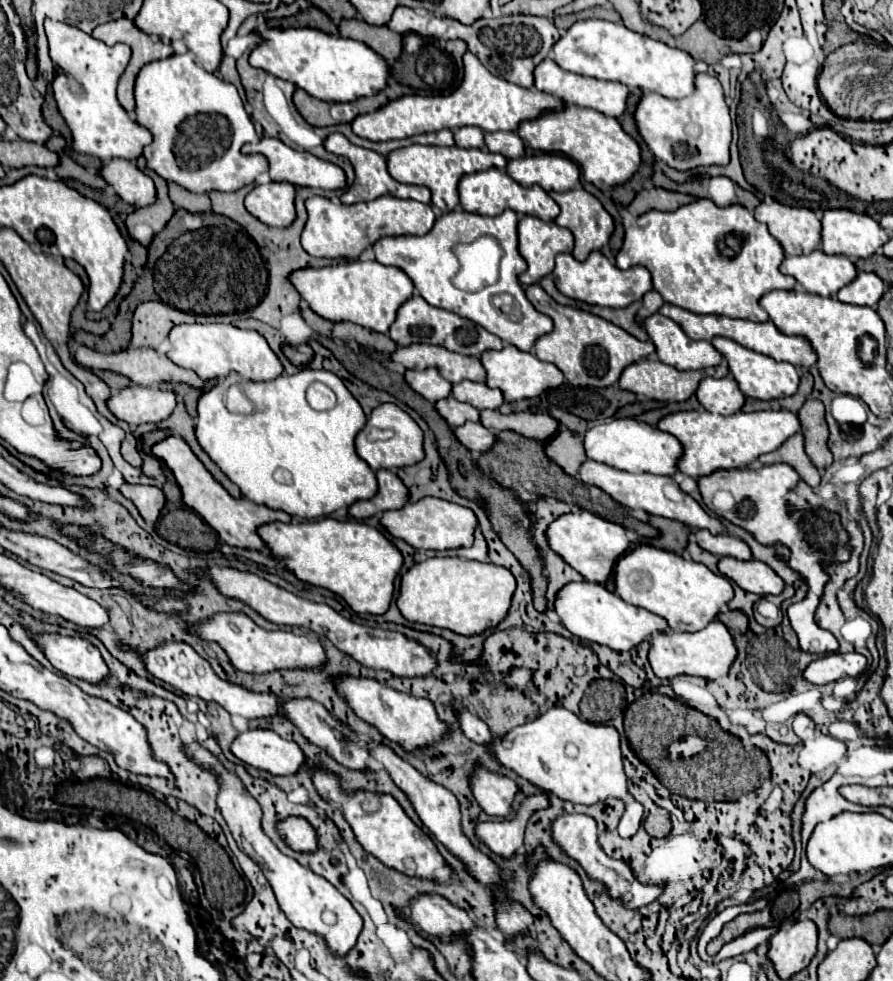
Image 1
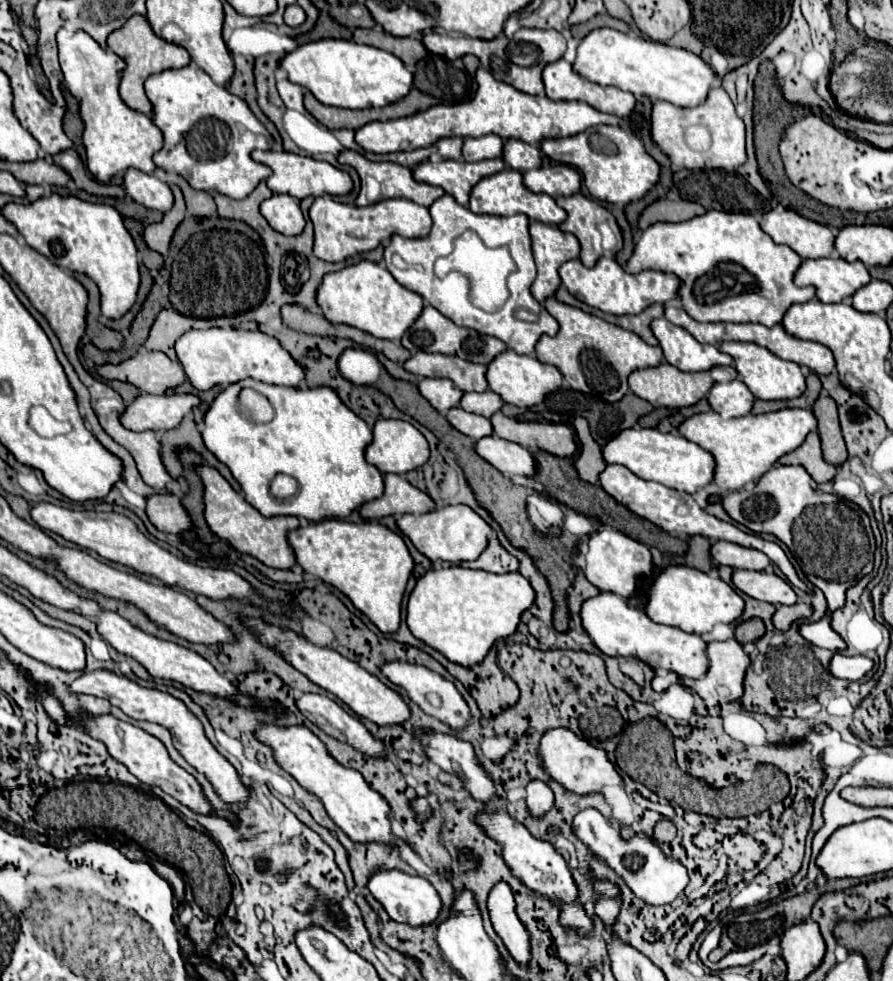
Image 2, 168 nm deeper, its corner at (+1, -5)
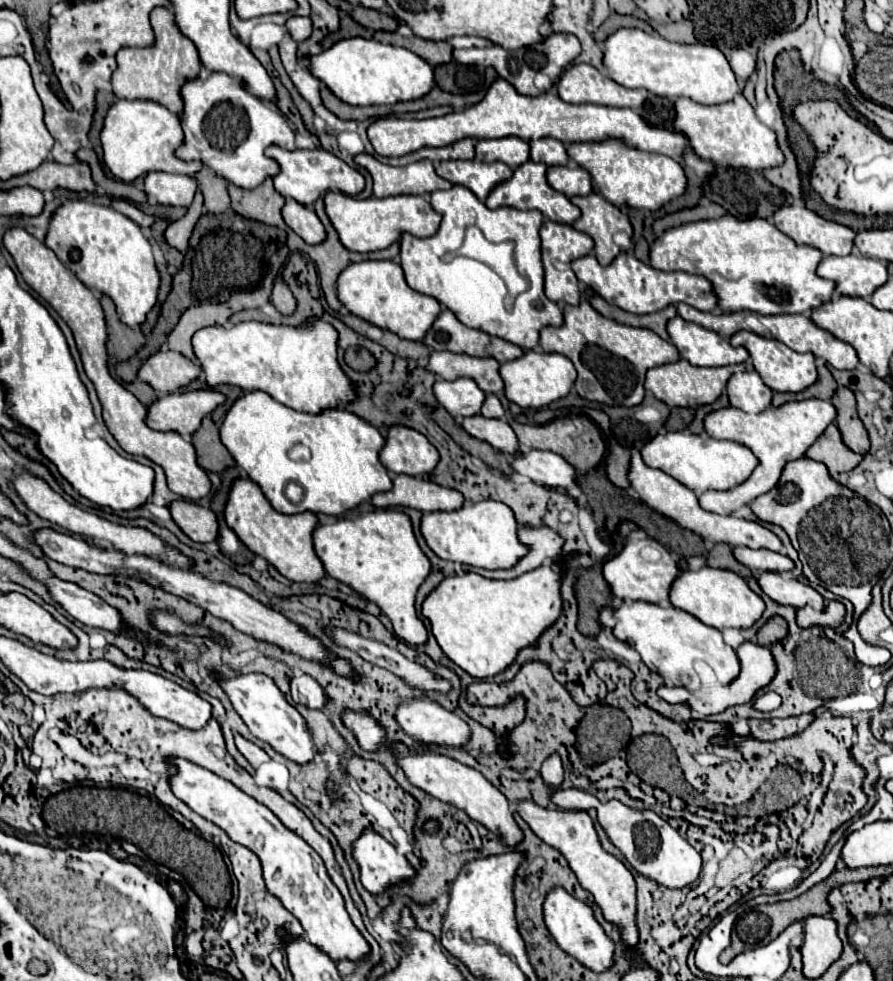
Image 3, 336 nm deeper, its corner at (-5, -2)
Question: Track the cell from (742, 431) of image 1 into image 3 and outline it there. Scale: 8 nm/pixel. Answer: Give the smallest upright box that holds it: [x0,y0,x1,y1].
[703,399,835,515]

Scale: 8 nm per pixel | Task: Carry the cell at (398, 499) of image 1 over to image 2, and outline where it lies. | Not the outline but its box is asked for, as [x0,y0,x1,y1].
[361,474,435,520]

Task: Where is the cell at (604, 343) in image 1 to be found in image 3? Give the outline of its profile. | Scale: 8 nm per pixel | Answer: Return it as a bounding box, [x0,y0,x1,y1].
[539,299,679,407]

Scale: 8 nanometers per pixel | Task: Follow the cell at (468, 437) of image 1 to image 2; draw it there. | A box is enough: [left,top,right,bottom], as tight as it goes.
[477,436,537,478]

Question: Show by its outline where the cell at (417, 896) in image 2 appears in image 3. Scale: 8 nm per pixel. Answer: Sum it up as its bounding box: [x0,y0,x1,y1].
[353,831,413,895]

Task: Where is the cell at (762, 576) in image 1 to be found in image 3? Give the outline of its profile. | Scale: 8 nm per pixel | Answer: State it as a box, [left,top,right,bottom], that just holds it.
[757,571,825,611]

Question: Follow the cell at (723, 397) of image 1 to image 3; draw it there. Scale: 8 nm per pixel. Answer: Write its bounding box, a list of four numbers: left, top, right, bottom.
[727,373,773,413]

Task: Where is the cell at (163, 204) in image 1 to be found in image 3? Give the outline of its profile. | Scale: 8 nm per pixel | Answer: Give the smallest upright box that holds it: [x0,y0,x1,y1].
[165,193,203,253]

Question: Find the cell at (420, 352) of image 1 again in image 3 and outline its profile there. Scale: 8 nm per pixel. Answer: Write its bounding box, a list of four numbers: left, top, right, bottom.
[425,351,503,393]

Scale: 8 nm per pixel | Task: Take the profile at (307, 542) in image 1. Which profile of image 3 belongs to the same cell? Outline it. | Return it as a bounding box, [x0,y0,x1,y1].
[313,511,431,645]

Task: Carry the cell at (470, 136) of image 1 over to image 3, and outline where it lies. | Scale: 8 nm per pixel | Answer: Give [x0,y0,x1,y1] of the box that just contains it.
[475,137,529,169]

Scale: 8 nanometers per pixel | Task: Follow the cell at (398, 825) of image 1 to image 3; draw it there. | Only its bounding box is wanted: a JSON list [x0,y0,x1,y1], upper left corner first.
[221,673,315,765]

